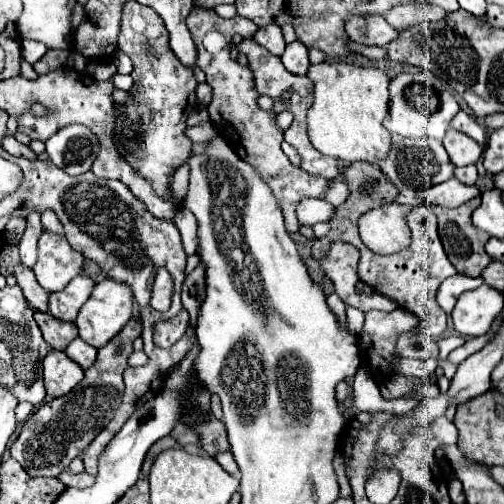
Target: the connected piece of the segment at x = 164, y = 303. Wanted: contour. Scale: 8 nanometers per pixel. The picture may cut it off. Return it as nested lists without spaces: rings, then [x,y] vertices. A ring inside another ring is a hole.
[[[159,270],[155,276],[155,284],[153,284],[153,298],[151,298],[151,306],[159,312],[169,310],[171,306],[171,294],[173,294],[173,278],[167,270]]]

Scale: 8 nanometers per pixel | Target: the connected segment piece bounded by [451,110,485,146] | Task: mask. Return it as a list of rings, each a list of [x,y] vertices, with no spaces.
[[[463,110],[457,112],[457,116],[451,120],[451,128],[471,136],[477,144],[485,144],[485,132],[483,132],[483,126],[479,122],[475,122],[475,118],[471,118],[469,114],[465,114]]]

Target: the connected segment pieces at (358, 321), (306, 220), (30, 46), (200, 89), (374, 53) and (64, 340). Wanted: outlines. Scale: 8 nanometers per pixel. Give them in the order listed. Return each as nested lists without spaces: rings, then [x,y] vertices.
[[[347,306],[347,316],[351,318],[351,334],[359,332],[359,326],[363,326],[363,312],[357,308]]]
[[[305,198],[297,206],[297,218],[301,224],[317,224],[317,222],[327,222],[333,216],[333,206],[321,198]]]
[[[23,40],[21,42],[21,50],[23,50],[23,58],[29,62],[29,64],[35,64],[49,48],[41,42],[35,42],[35,40]]]
[[[199,84],[197,86],[197,100],[199,100],[199,106],[201,108],[207,108],[209,106],[211,96],[213,96],[213,90],[211,90],[209,84]]]
[[[348,40],[347,46],[350,48],[352,52],[358,53],[359,55],[362,55],[369,59],[376,60],[388,58],[387,51],[381,47],[359,45],[351,40]]]
[[[35,312],[35,320],[37,320],[37,324],[39,324],[41,332],[43,332],[43,338],[55,350],[65,350],[67,344],[79,336],[75,322],[57,320],[51,314],[47,314],[47,312]]]

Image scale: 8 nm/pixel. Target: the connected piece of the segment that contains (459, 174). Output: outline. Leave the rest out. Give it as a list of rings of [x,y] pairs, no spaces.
[[[463,166],[463,168],[455,168],[455,178],[467,186],[477,182],[477,168],[475,166]]]

